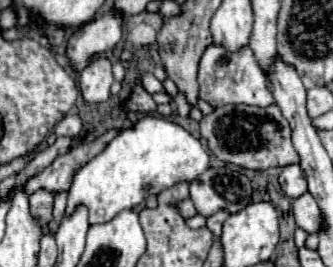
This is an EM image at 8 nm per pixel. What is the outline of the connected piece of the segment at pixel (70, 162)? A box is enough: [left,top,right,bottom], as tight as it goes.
[24,130,122,192]

